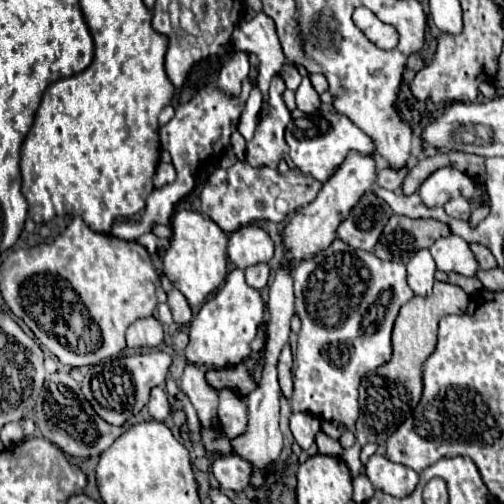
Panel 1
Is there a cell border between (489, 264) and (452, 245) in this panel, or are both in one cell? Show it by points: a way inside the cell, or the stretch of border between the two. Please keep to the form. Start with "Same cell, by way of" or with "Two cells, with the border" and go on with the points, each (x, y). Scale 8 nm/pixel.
Two cells, with the border (470, 245), (471, 250), (475, 253), (475, 258), (477, 258), (477, 260), (479, 261), (480, 269)

